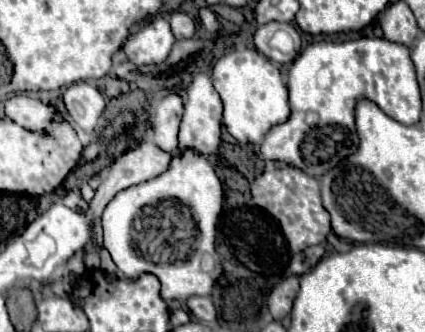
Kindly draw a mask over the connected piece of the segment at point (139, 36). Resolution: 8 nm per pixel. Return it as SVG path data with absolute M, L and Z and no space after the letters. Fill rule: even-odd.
M159 16L159 18L153 18L149 24L145 24L143 30L129 36L129 40L123 46L123 52L137 66L159 64L169 56L173 42L175 42L175 36L169 28L169 22Z

